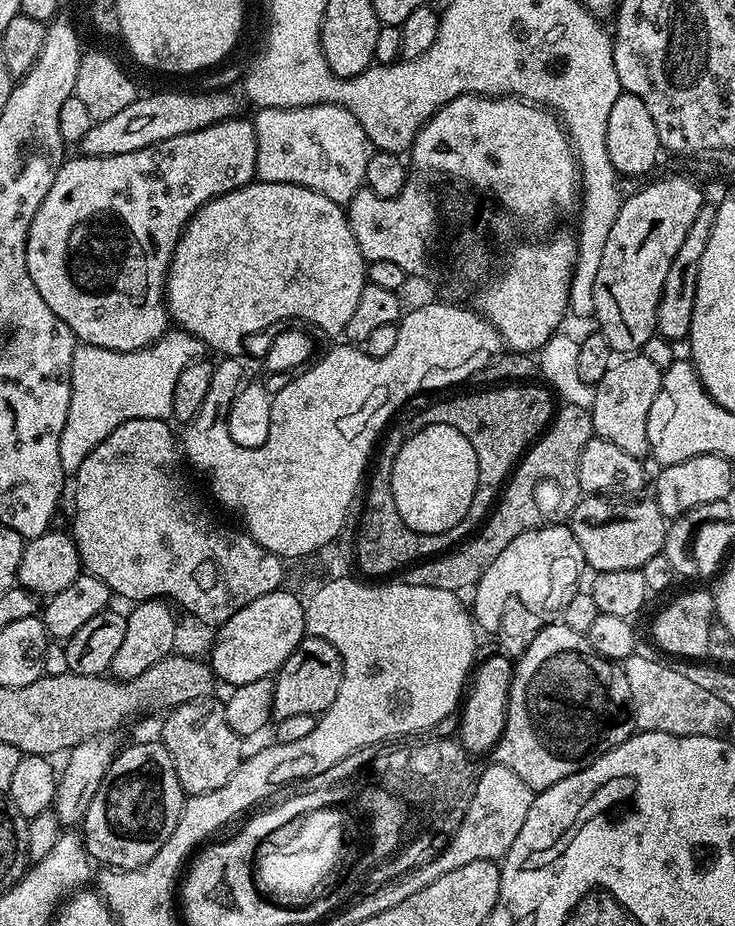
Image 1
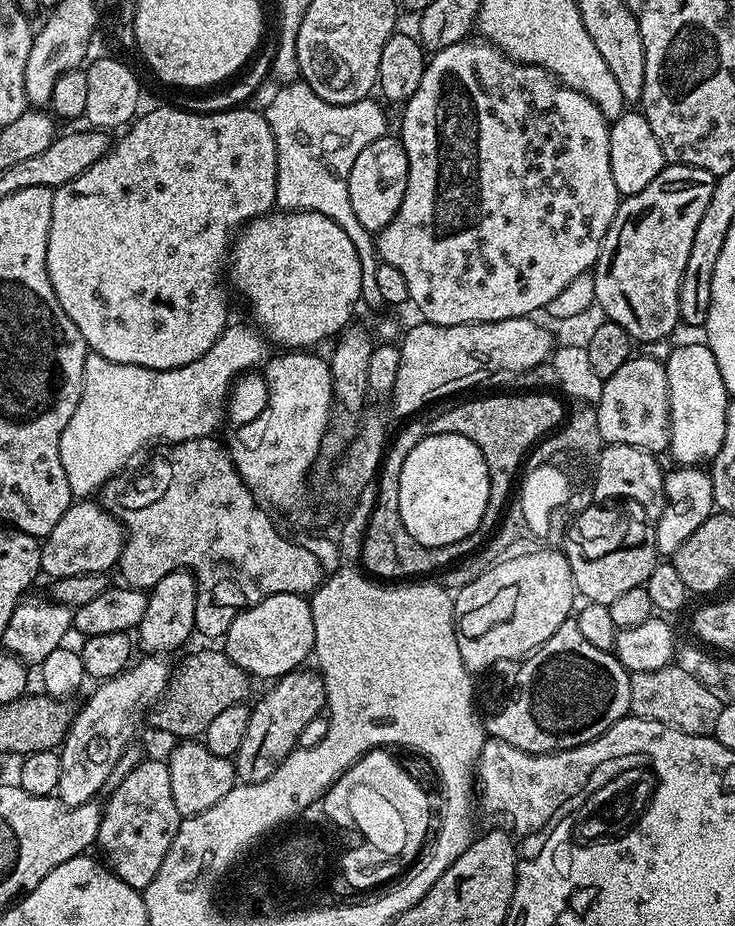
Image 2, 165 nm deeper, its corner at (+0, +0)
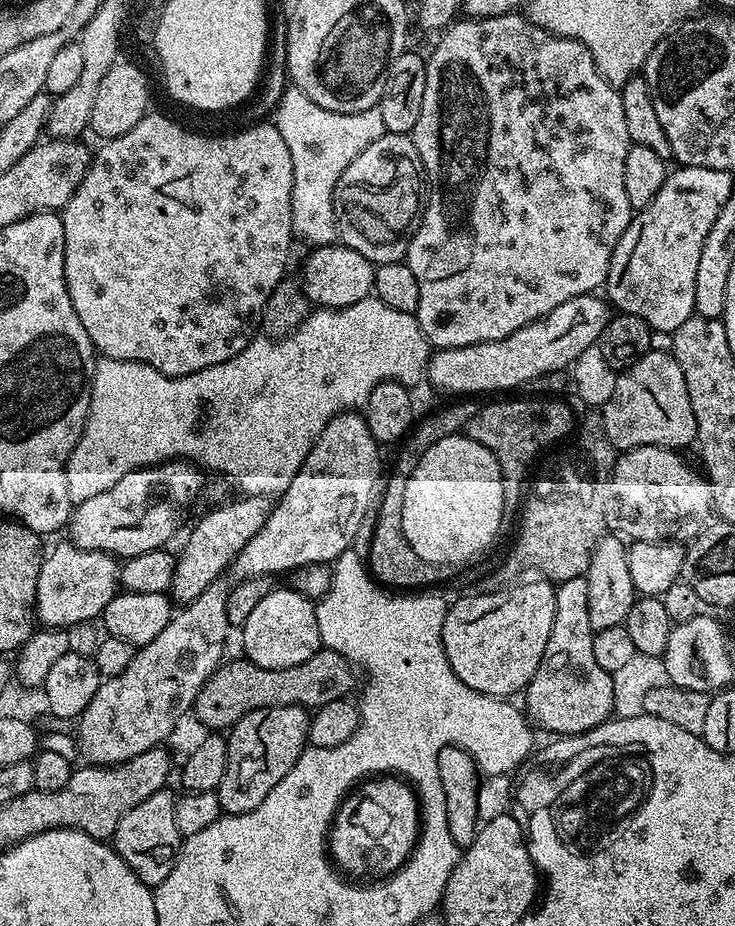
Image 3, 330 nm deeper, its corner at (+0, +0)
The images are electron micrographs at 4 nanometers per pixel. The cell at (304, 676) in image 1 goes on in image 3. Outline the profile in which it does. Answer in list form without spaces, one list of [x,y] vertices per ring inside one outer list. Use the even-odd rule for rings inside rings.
[[[274,706],[259,708],[246,714],[232,725],[227,733],[228,765],[220,787],[215,794],[220,800],[221,809],[227,815],[246,814],[262,802],[290,774],[290,766],[298,762],[308,744],[309,709],[298,706]]]

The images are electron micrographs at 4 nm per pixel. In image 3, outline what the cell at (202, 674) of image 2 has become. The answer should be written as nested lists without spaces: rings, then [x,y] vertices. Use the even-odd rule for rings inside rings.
[[[326,647],[306,658],[306,662],[298,662],[298,666],[286,666],[282,670],[266,670],[250,663],[247,658],[230,660],[221,663],[198,690],[194,713],[209,730],[228,730],[243,716],[259,708],[298,706],[315,710],[326,706],[326,702],[351,697],[356,675],[358,672],[352,661]]]

